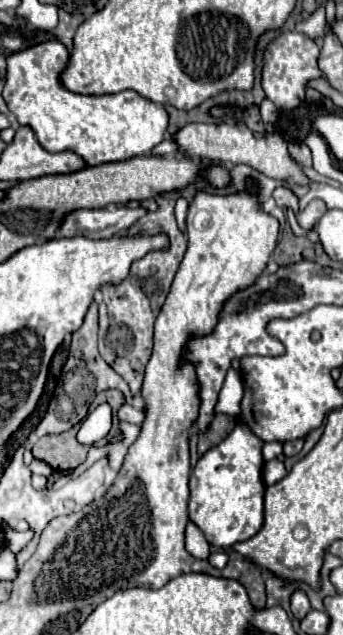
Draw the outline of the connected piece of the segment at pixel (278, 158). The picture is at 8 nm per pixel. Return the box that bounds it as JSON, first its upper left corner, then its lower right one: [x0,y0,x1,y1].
[175,123,311,185]

